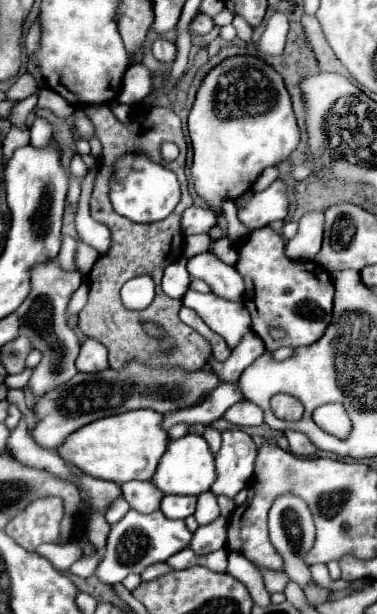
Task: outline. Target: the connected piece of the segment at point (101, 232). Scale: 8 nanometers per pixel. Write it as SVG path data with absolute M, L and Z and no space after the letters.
M92 166L90 174L86 174L86 178L82 180L82 196L80 196L78 212L76 212L76 230L78 230L80 242L92 246L94 250L98 250L102 254L102 250L110 246L110 232L100 222L90 218L88 202L90 202L90 194L92 194L92 186L94 186L94 176L96 176L96 170Z

